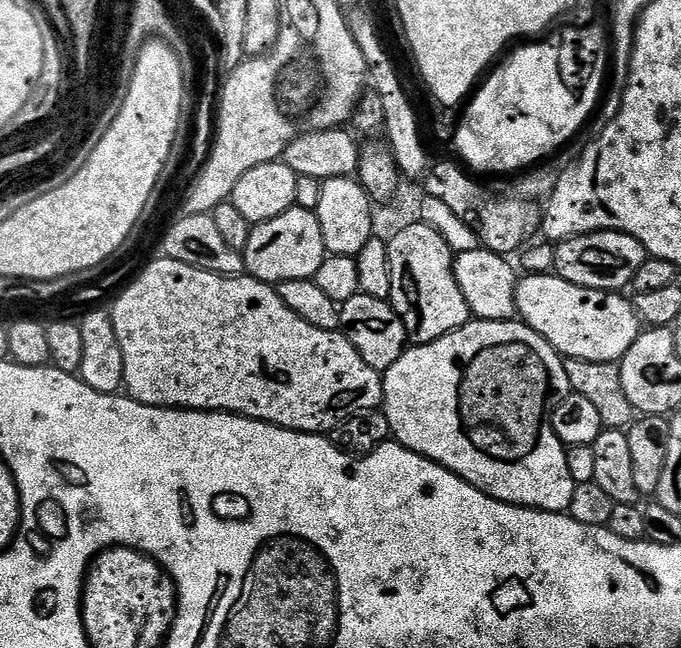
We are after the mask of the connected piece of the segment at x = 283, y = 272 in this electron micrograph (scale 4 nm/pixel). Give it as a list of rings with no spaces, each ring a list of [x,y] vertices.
[[[293,206],[286,210],[286,214],[278,214],[278,218],[270,222],[255,225],[250,234],[250,242],[246,242],[246,250],[242,255],[247,275],[263,284],[275,286],[291,280],[313,279],[326,255],[322,226],[315,211]]]

